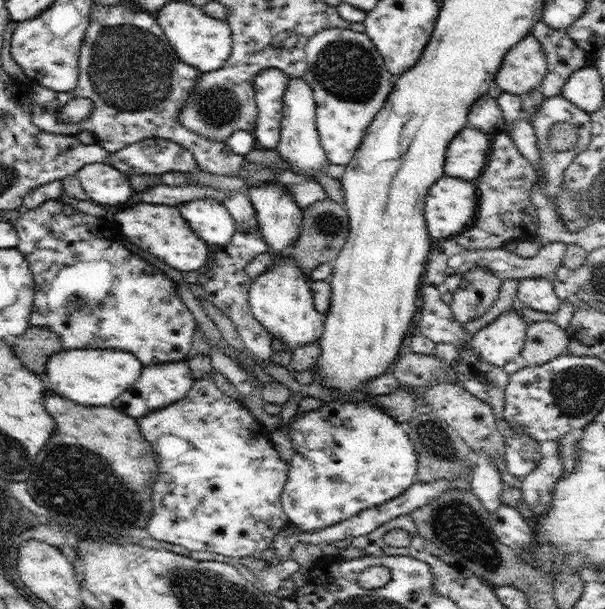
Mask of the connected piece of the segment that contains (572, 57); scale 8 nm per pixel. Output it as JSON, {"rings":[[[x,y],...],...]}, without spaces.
{"rings":[[[544,20],[537,21],[530,33],[540,42],[548,64],[541,93],[544,98],[561,95],[570,75],[587,65],[586,53],[565,30],[551,28]]]}

